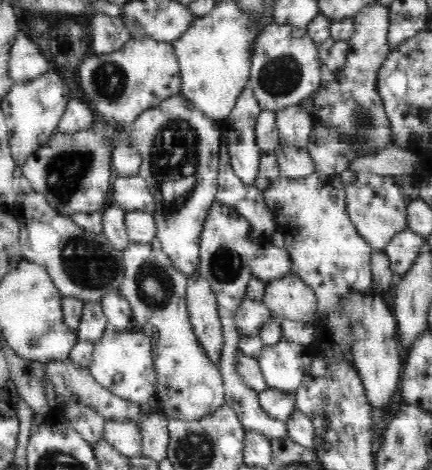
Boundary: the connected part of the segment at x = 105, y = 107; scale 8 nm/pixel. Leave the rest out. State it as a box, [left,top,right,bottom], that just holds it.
[78,38,182,124]

